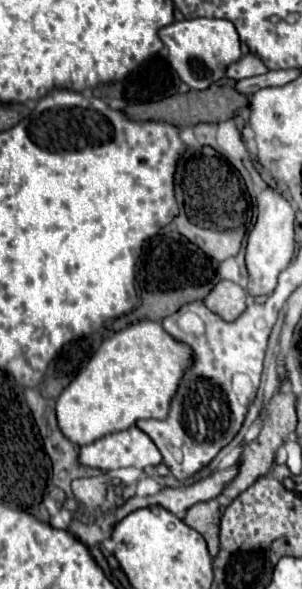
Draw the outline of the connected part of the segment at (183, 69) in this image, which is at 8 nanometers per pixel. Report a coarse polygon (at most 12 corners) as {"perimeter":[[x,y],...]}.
{"perimeter":[[192,18],[160,30],[182,82],[204,90],[240,60],[230,20]]}

